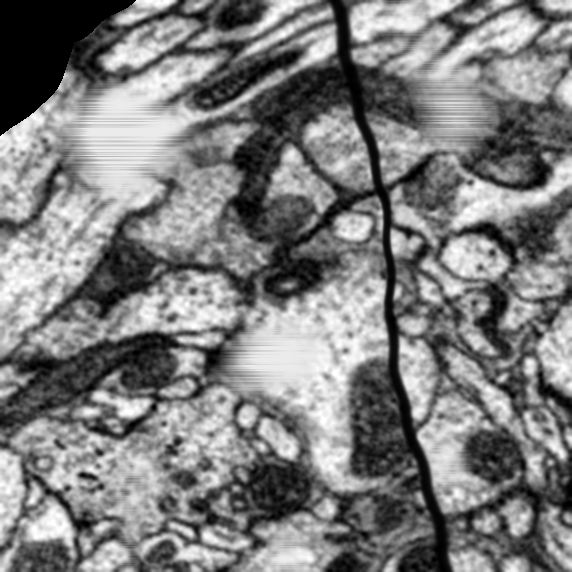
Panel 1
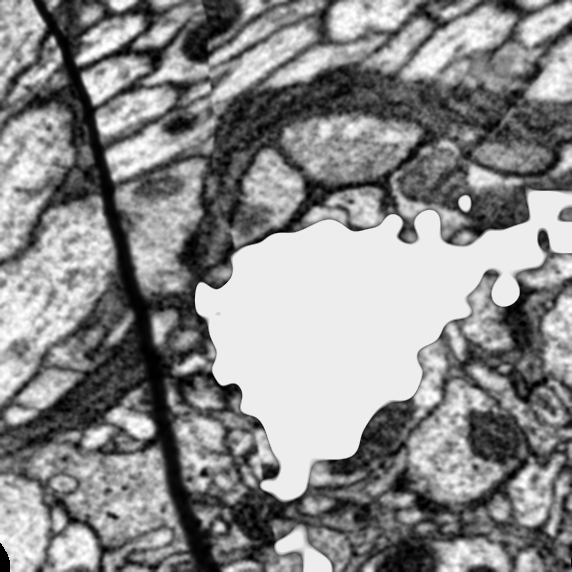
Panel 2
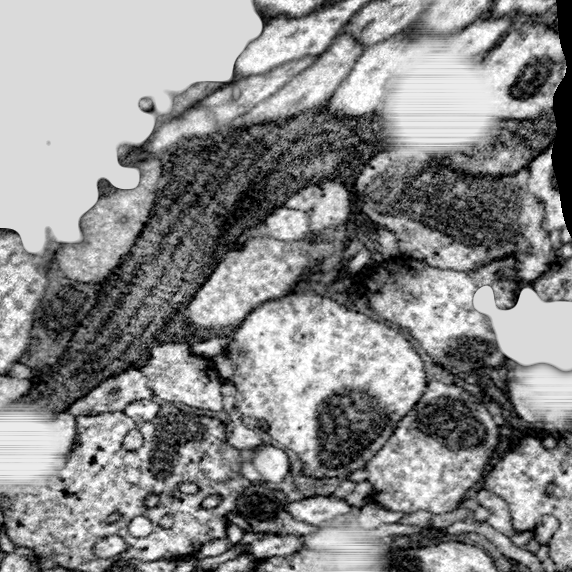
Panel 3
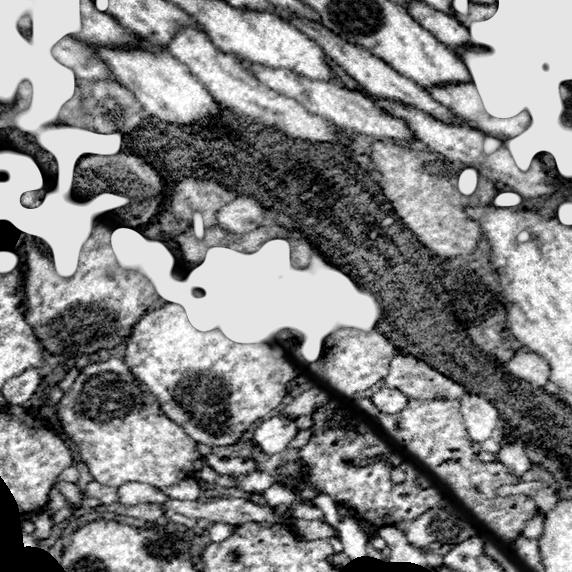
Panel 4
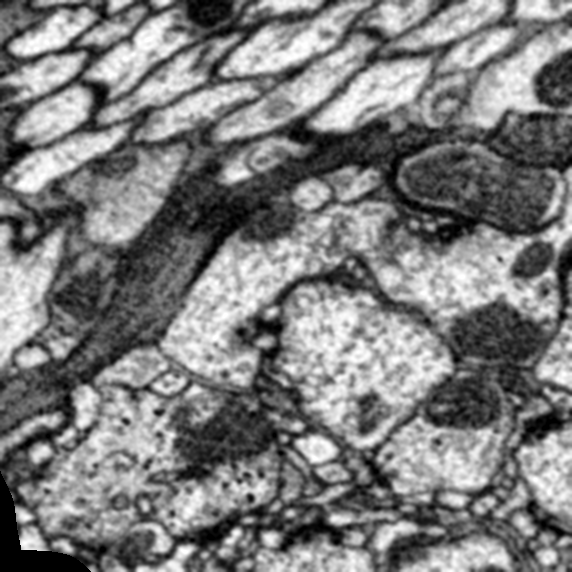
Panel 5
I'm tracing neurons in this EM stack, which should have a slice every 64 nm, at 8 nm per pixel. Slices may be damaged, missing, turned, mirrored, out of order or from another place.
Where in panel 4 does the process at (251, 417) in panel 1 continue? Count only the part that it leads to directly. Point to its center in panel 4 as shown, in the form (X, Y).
(306, 404)

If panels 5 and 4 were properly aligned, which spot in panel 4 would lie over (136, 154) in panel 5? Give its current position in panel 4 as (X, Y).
(429, 161)

